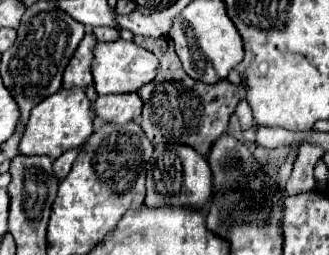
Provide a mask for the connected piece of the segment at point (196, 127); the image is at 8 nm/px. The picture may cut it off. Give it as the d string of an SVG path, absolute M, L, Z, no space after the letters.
M135 37L133 39L137 45L145 47L147 51L155 53L159 59L159 69L157 69L157 77L149 83L143 85L137 95L143 99L143 115L141 115L141 127L145 131L145 135L151 139L151 143L155 145L167 145L167 143L175 143L175 145L189 145L193 147L199 155L207 155L213 147L213 143L227 131L227 123L229 117L235 113L235 107L241 99L245 99L245 89L243 85L233 85L227 79L215 83L215 85L205 85L201 81L193 81L181 67L181 61L173 49L173 41L169 37L159 37L159 39L151 39L151 37Z

